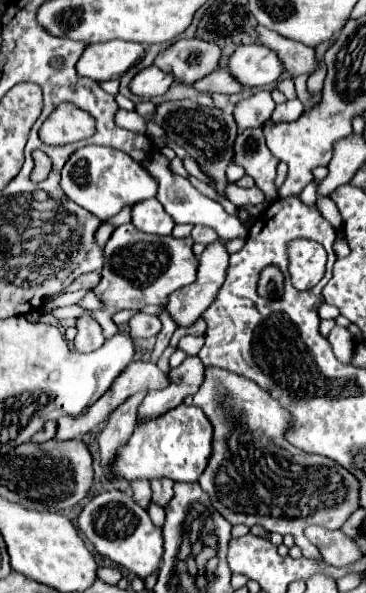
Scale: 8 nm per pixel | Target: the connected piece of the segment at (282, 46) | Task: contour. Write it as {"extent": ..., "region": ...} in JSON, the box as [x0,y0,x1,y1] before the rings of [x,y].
{"extent":[256,26,316,74],"region":[[[256,26],[256,36],[258,42],[264,44],[266,48],[276,50],[280,62],[284,64],[284,68],[292,74],[310,74],[316,68],[316,58],[314,58],[314,48],[312,46],[304,46],[302,42],[296,40],[288,40],[264,26]]]}

